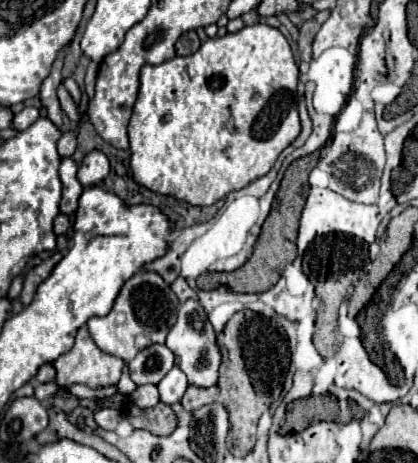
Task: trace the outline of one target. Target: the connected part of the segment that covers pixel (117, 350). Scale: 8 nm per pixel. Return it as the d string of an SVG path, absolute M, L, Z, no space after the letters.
M136 272L120 290L112 310L106 316L92 316L88 320L88 330L96 346L112 356L130 362L140 350L136 348L136 338L146 336L152 344L164 344L170 328L176 322L176 304L168 298L168 284L156 272Z

